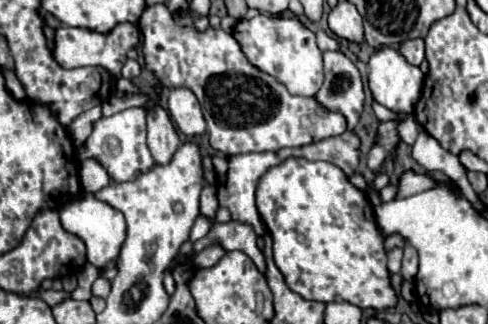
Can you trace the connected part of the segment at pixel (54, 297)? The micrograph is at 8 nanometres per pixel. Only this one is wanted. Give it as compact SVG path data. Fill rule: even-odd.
M39 289L37 291L37 295L39 295L39 299L43 299L47 305L57 305L59 301L63 301L63 299L67 299L69 295L67 295L67 291L53 291L53 289L49 289L49 291L45 291L45 289Z

